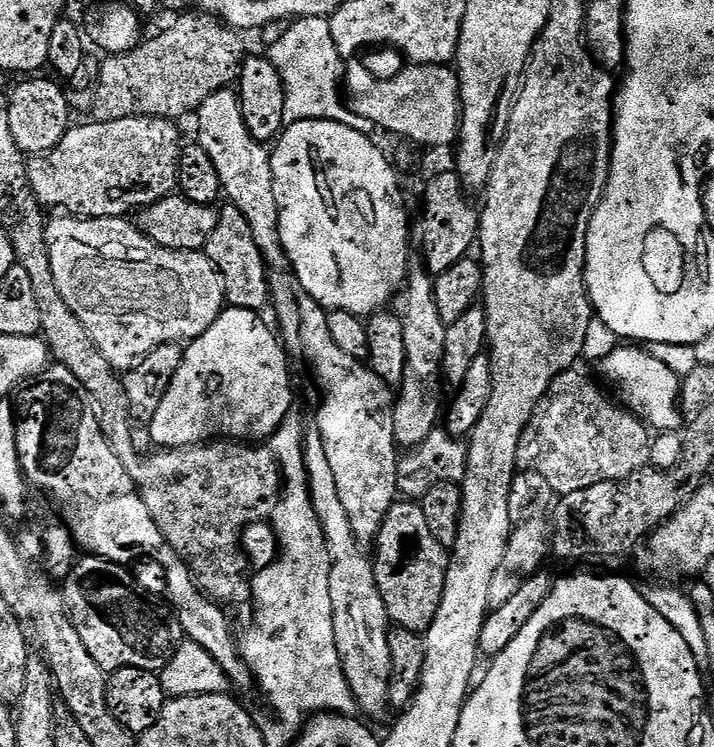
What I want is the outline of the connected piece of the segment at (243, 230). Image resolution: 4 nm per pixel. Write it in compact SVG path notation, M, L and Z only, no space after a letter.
M229 203L223 207L219 209L218 226L214 226L214 234L210 234L202 251L222 274L225 301L234 308L260 312L270 304L270 269L264 263L262 250L258 250L258 242L254 242L254 234L250 234L250 222L246 222L242 210Z

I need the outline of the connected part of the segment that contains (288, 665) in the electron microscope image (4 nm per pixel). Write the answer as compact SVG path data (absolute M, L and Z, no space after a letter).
M293 410L282 418L282 426L270 437L270 447L280 463L280 501L274 506L270 523L280 537L280 555L270 566L259 569L251 577L251 599L256 600L256 628L248 628L239 637L240 656L252 672L255 687L268 695L268 704L280 715L284 724L300 726L321 712L352 714L357 711L356 699L346 682L344 667L334 642L334 606L330 606L330 550L322 522L314 510L308 485L308 470L304 457L304 416Z

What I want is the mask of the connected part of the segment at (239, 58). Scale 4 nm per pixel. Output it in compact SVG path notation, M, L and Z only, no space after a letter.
M188 10L183 14L177 15L176 21L173 22L172 28L168 28L165 32L160 32L157 36L145 39L136 45L129 52L118 52L108 54L103 57L104 61L100 64L100 73L96 76L96 93L92 96L92 116L91 119L96 122L110 122L118 118L134 118L135 116L160 116L164 120L173 122L179 121L179 116L191 117L197 108L202 106L202 102L206 102L206 98L210 98L210 94L214 94L223 88L232 88L240 79L240 68L244 65L246 59L246 51L244 52L245 37L237 32L235 28L229 28L227 24L221 20L215 20L213 16L205 14L200 10Z

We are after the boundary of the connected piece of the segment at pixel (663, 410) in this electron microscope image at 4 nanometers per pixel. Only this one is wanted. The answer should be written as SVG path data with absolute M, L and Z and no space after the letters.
M617 346L598 364L601 374L616 387L615 395L618 397L619 403L640 417L649 429L655 430L657 433L677 431L681 427L680 416L682 417L681 377L665 362L659 361L643 347L624 347L628 348Z

